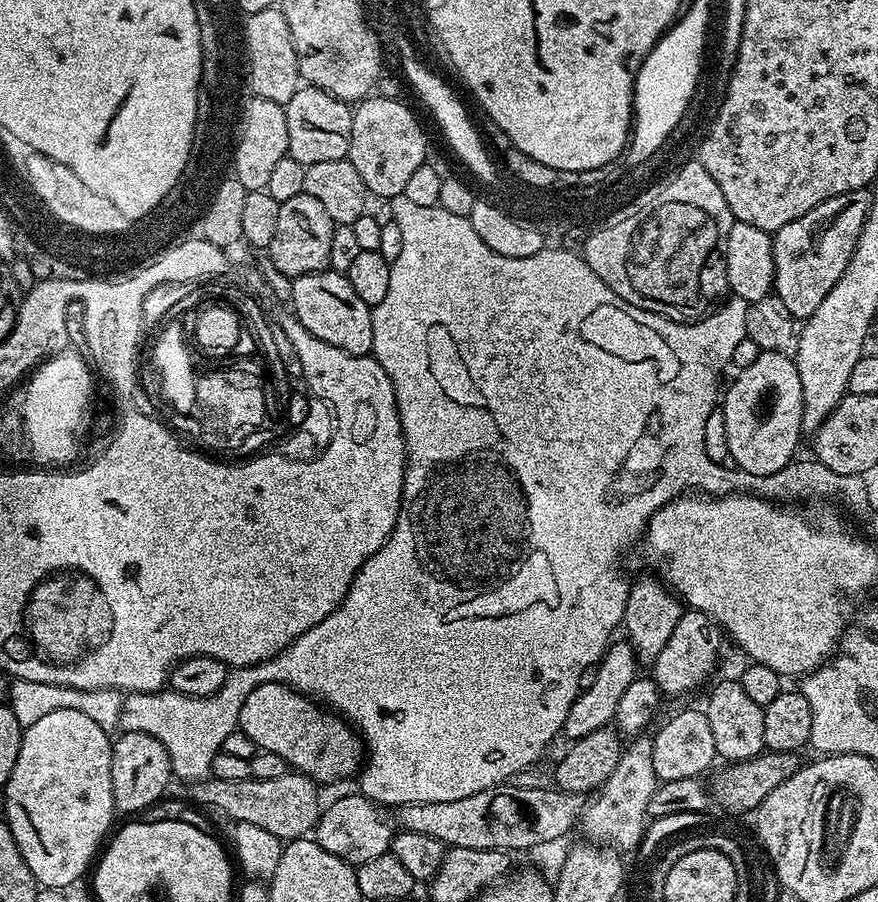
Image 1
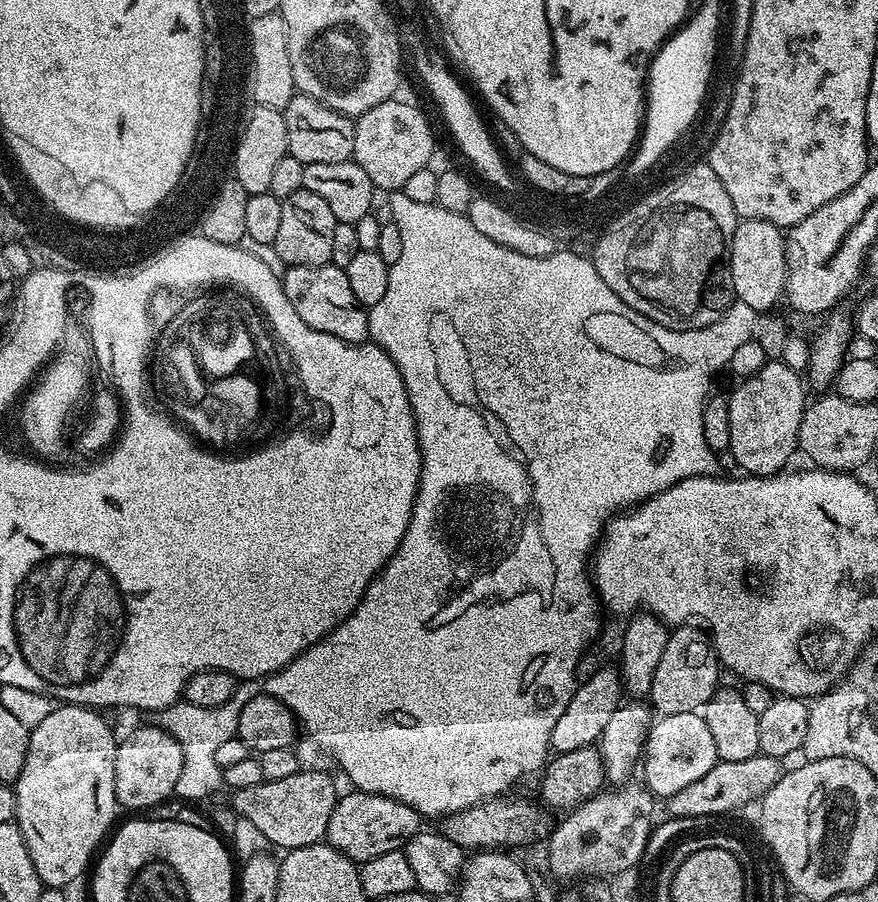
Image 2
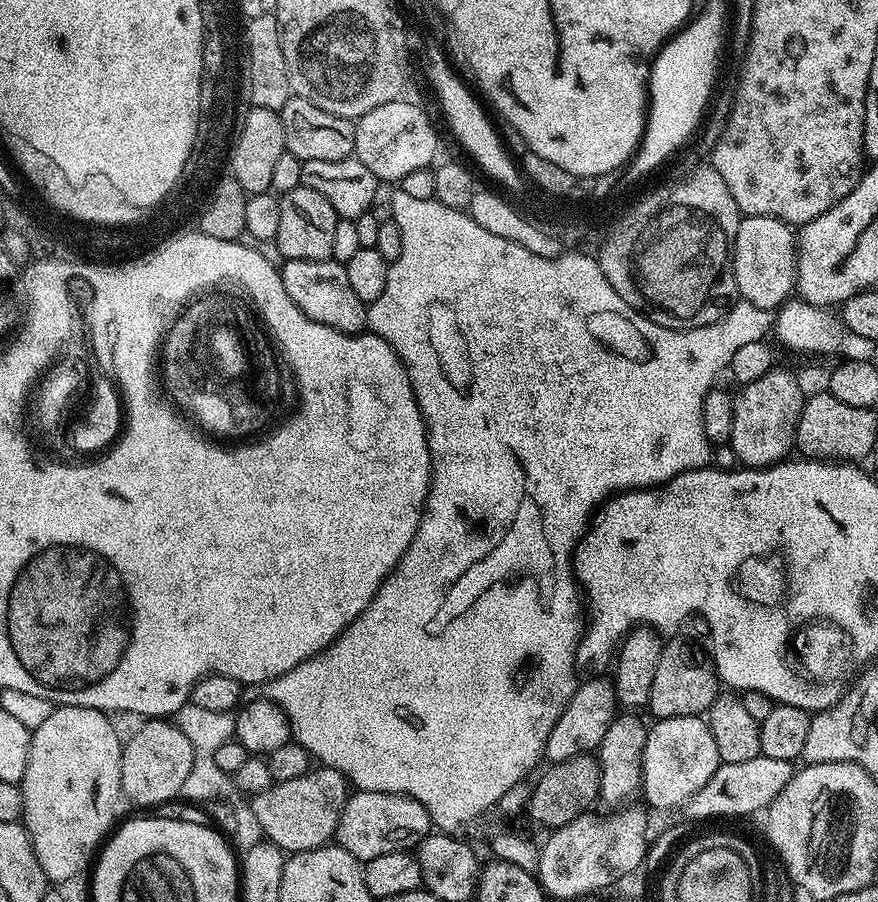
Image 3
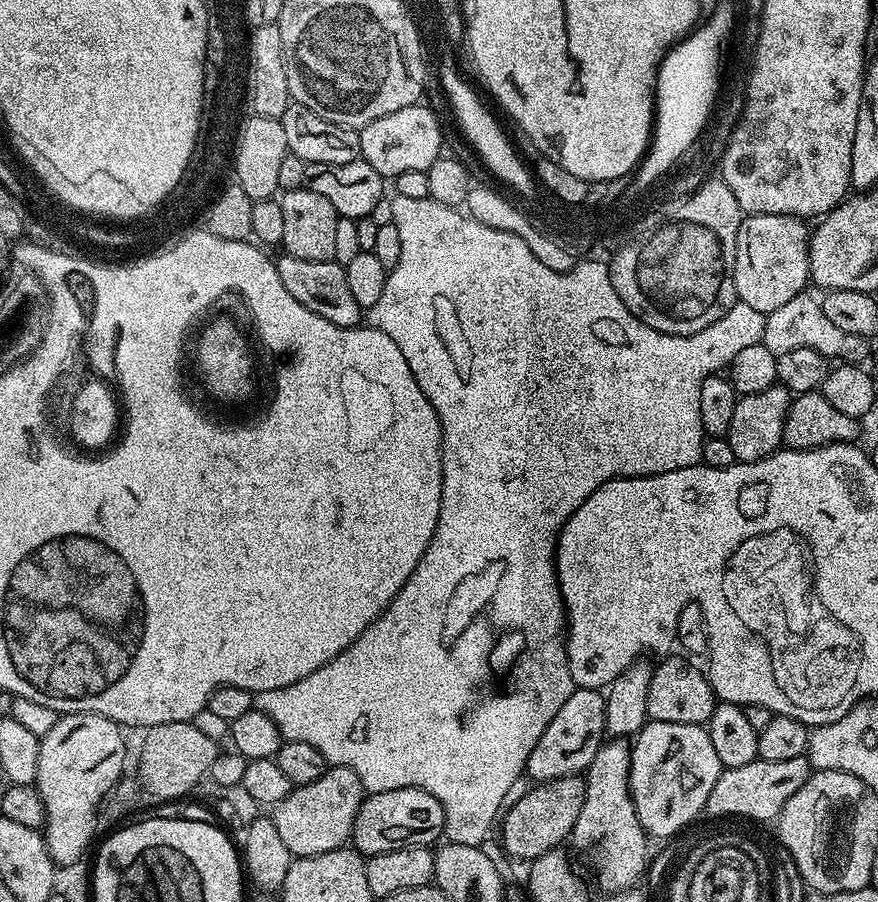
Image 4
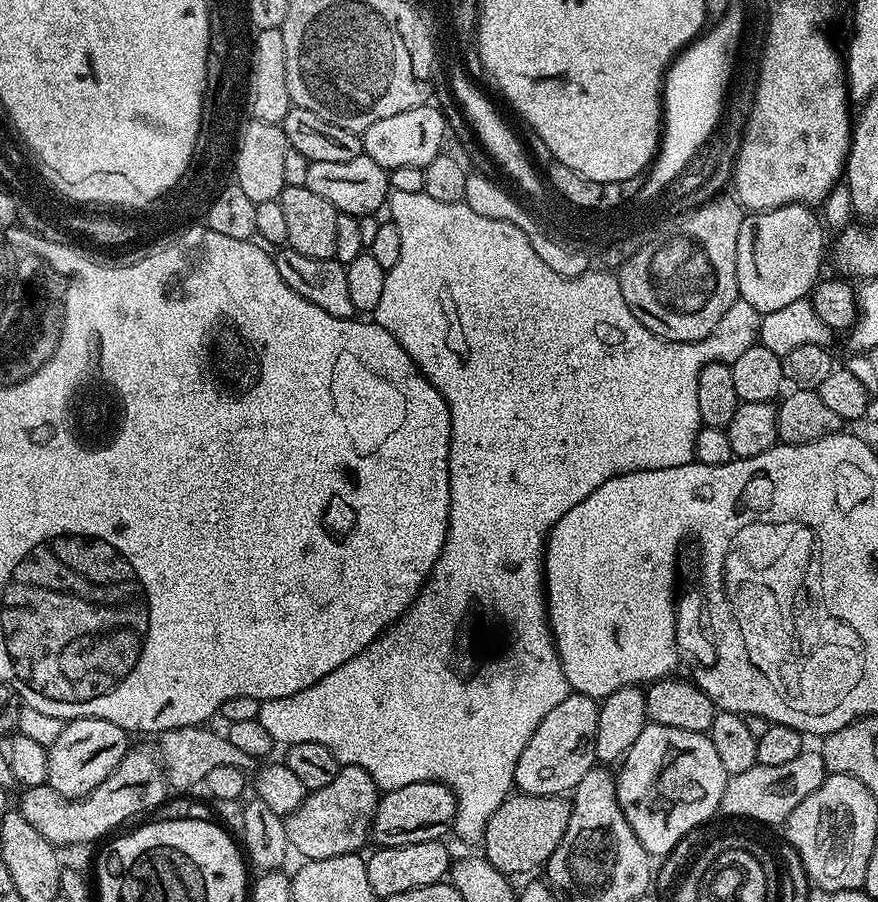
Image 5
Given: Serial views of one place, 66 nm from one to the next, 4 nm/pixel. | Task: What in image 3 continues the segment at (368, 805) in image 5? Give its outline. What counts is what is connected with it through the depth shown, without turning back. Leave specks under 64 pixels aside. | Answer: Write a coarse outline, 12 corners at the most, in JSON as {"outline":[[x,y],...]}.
{"outline":[[313,767],[251,797],[285,854],[336,835],[350,785]]}

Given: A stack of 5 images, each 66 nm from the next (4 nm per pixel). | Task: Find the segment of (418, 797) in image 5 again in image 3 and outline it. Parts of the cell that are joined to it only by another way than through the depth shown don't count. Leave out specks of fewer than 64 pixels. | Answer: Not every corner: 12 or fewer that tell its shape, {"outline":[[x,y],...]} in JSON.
{"outline":[[353,791],[335,843],[358,861],[415,849],[434,825],[409,796]]}

